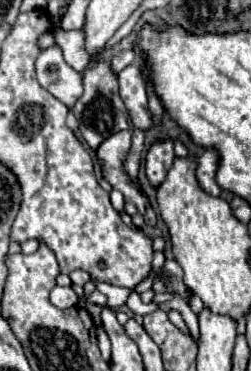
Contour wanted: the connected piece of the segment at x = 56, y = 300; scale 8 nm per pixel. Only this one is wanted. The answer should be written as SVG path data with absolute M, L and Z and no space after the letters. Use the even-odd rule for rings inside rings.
M54 286L52 292L50 292L50 302L56 308L70 308L70 306L76 306L78 304L78 298L76 298L76 294L74 294L72 288Z

